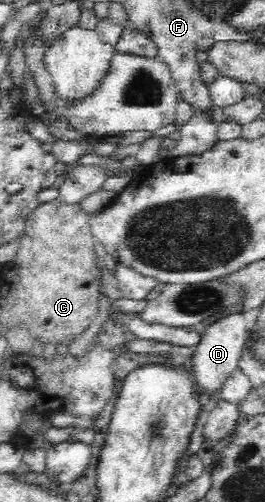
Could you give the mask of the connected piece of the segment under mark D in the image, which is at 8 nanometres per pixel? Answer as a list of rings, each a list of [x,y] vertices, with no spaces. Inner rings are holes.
[[[239,309],[236,313],[230,313],[210,323],[202,333],[201,341],[194,348],[192,371],[205,399],[220,392],[228,375],[239,367],[249,332],[248,319],[244,317],[243,310]]]

